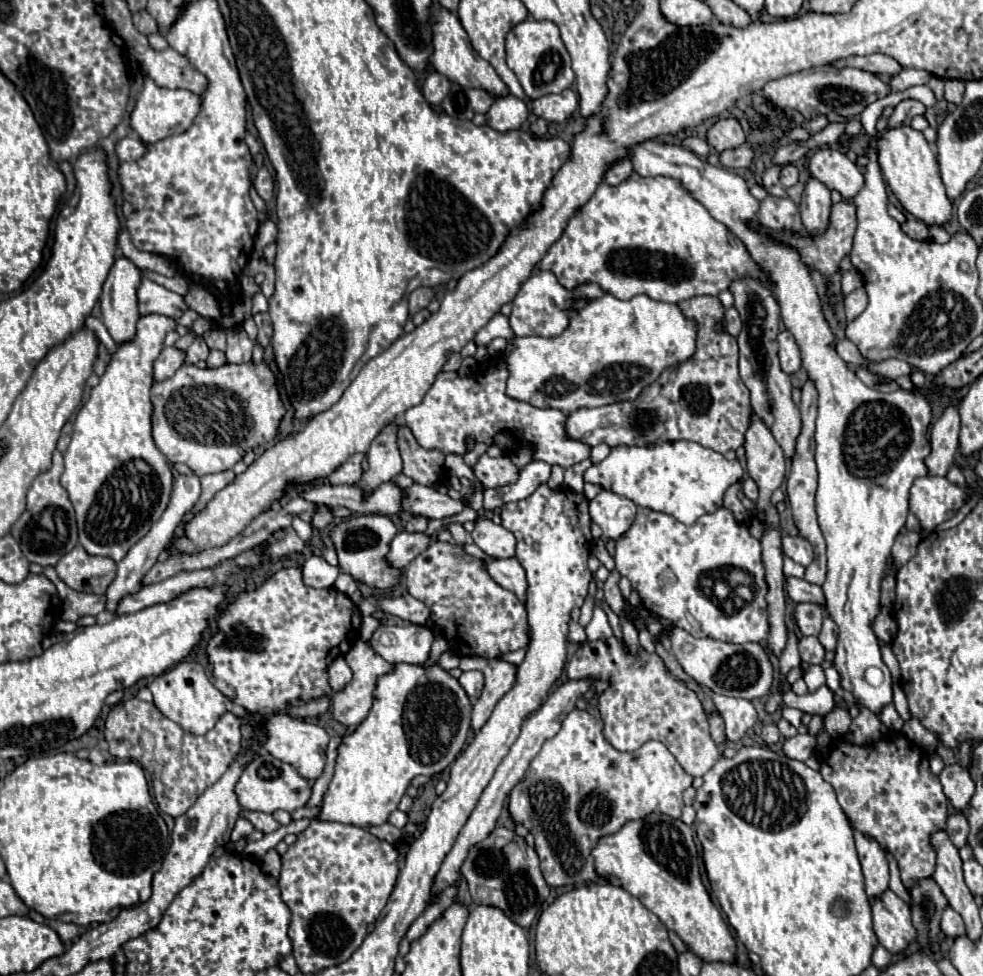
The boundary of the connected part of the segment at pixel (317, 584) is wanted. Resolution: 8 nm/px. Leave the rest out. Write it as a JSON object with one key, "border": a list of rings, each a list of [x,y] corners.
{"border":[[[312,555],[310,559],[306,559],[306,563],[302,567],[302,575],[304,575],[304,585],[306,587],[328,589],[328,587],[334,585],[336,577],[340,575],[340,569],[328,565],[322,557]]]}

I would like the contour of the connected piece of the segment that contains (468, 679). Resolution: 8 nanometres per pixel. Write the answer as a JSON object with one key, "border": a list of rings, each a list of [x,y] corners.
{"border":[[[464,671],[462,677],[458,679],[458,683],[462,685],[462,689],[470,697],[470,701],[476,701],[484,689],[484,677],[480,671]]]}

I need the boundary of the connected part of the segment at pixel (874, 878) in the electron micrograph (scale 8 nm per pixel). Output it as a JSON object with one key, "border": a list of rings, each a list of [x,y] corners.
{"border":[[[854,831],[854,839],[856,839],[856,849],[858,849],[860,863],[862,863],[862,871],[866,877],[866,895],[870,901],[874,901],[884,891],[888,891],[888,877],[890,877],[888,859],[874,839],[858,831]]]}

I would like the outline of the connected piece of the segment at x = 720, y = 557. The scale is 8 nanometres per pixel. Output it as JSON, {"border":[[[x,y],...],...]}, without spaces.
{"border":[[[638,507],[632,527],[616,541],[614,561],[616,571],[622,577],[628,577],[632,589],[640,595],[644,609],[670,619],[690,635],[728,643],[766,643],[770,633],[770,613],[766,603],[766,569],[762,565],[762,545],[750,535],[744,523],[736,521],[730,509],[720,507],[714,513],[702,515],[694,525],[682,525],[668,513]]]}

